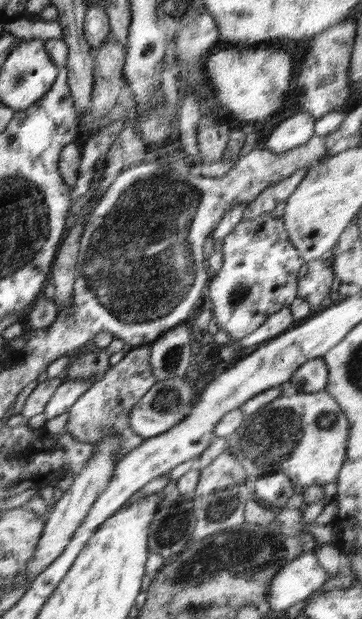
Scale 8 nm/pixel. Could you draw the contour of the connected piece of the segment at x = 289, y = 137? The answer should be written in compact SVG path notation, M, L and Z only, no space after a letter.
M297 113L281 121L262 146L273 152L289 151L313 137L315 123L316 120L309 113Z

